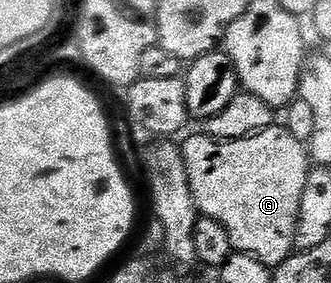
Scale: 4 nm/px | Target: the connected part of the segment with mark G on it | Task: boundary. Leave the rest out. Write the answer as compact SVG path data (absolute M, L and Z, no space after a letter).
M271 127L235 141L216 141L205 135L190 137L181 142L180 154L195 209L224 229L234 253L248 255L267 267L276 267L291 257L294 220L308 172L308 153L303 142L292 139L285 127Z

